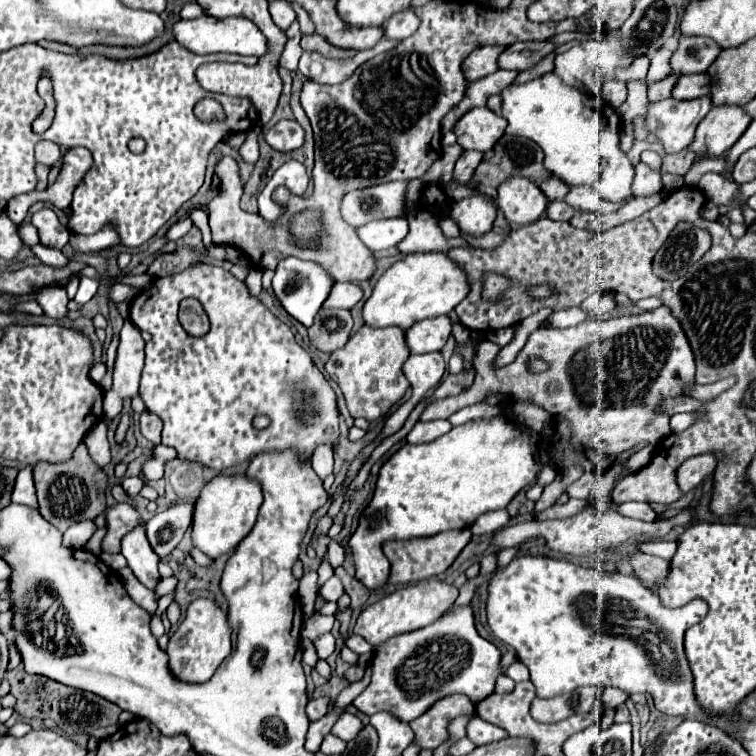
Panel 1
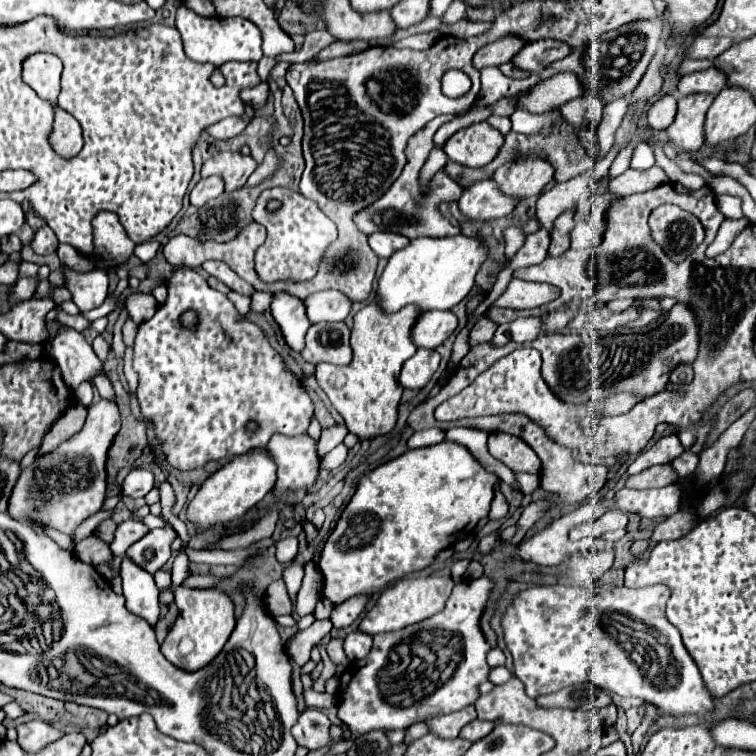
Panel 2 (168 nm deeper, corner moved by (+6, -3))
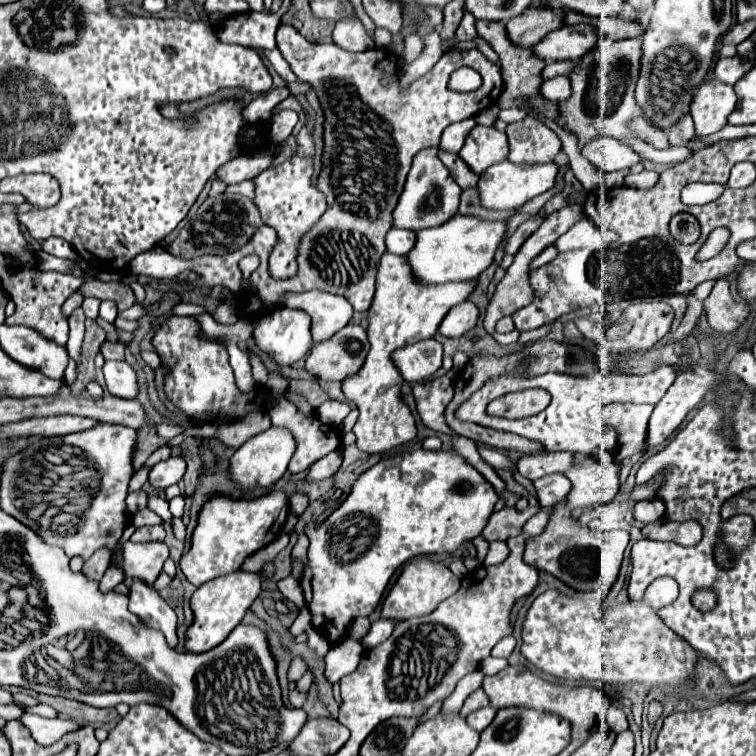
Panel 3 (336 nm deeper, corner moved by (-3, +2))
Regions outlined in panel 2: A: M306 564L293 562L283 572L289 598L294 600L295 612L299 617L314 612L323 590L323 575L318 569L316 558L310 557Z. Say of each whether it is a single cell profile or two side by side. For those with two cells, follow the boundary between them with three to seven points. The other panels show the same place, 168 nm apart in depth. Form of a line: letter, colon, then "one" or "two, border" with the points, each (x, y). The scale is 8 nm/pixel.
A: two, border (303, 565), (304, 573), (294, 600)

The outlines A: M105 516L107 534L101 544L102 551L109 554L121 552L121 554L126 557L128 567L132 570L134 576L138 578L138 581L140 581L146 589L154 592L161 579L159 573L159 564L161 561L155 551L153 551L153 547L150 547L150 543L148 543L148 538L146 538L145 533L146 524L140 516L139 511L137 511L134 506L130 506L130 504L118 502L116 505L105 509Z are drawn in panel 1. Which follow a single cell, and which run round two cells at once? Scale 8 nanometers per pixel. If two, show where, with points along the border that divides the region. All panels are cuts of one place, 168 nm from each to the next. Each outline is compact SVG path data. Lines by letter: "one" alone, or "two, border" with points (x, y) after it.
A: two, border (144, 526), (137, 526), (121, 540), (121, 551)

